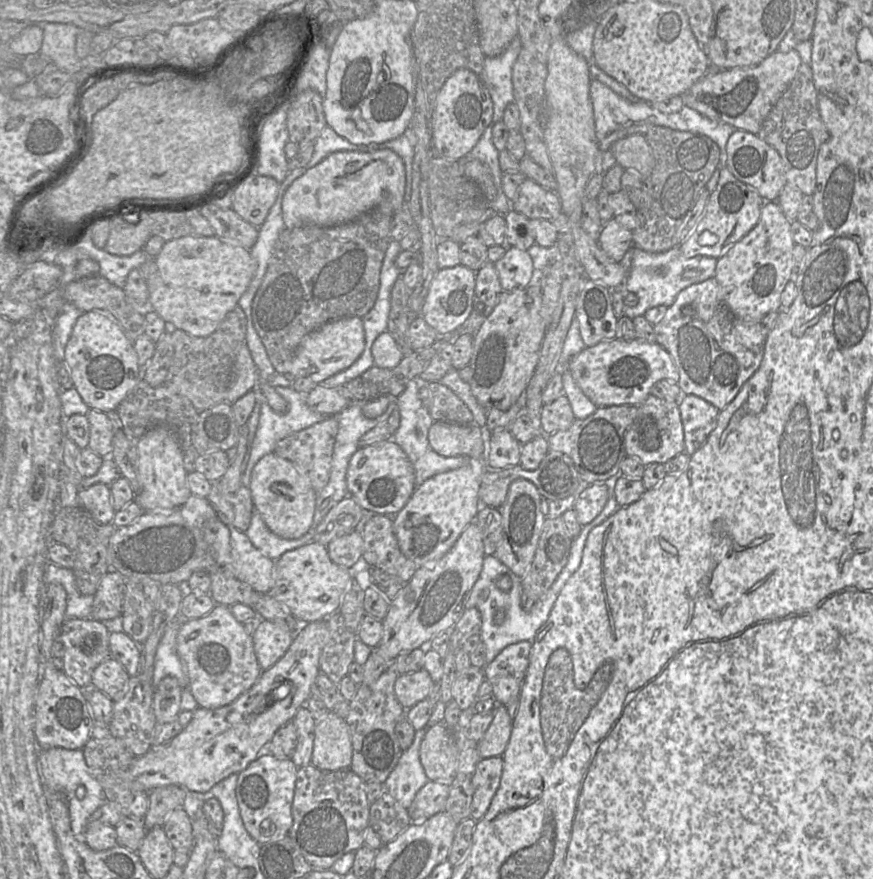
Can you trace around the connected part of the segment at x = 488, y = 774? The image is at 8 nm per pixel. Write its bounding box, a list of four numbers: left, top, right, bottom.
[471,756,503,820]

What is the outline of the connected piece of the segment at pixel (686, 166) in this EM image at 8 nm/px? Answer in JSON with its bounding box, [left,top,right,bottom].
[621,126,720,252]

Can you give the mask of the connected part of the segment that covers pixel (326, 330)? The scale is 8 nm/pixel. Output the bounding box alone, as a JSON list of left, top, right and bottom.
[289,317,365,383]

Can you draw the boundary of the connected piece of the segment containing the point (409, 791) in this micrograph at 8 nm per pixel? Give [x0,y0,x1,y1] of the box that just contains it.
[384,729,429,809]

